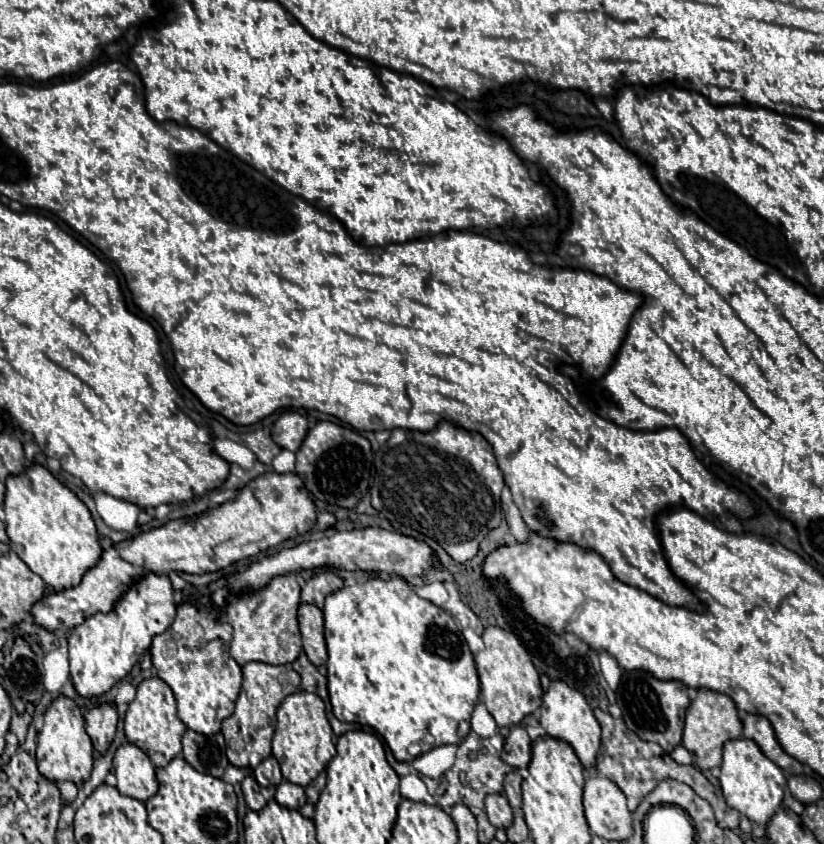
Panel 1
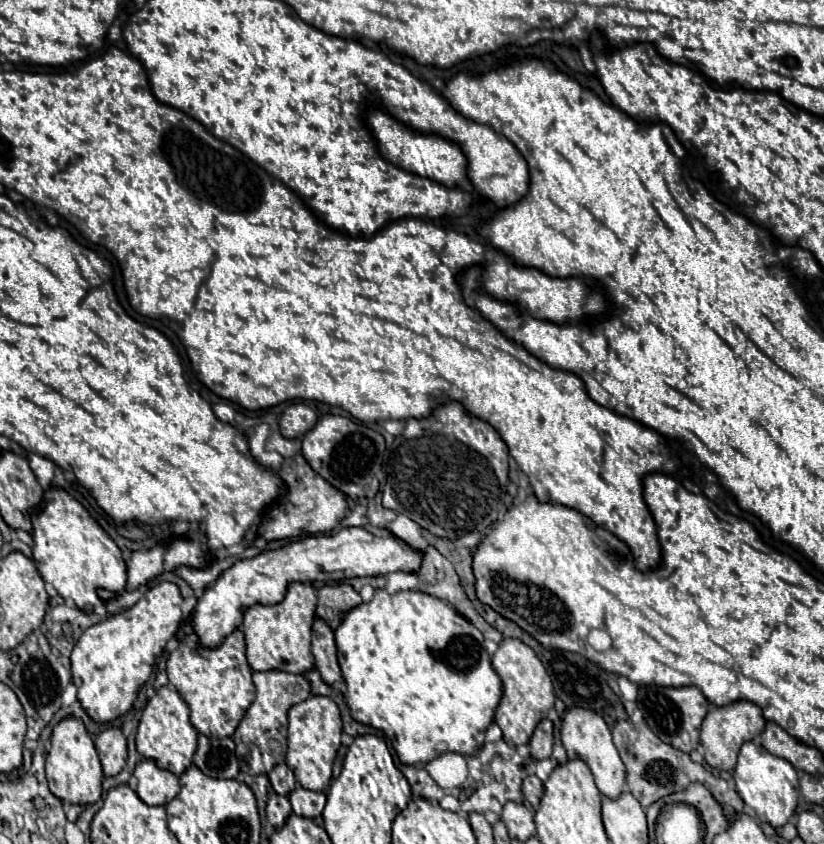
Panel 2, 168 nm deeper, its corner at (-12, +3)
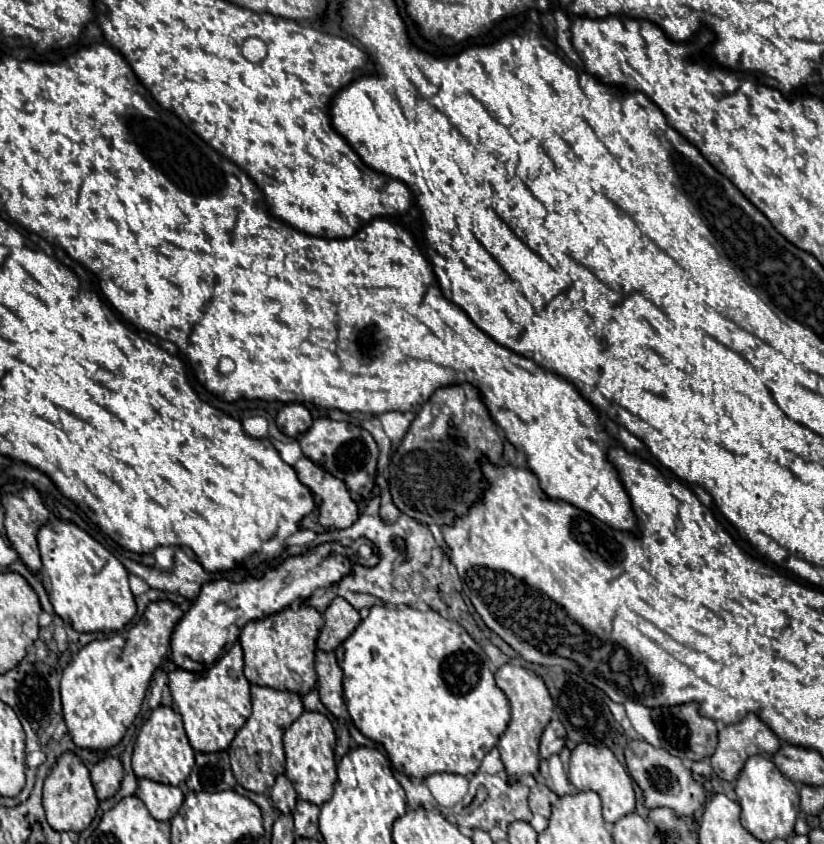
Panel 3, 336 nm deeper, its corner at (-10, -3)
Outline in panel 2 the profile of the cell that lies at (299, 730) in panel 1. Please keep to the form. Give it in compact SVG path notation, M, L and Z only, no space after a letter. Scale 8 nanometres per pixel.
M311 695L303 703L289 709L289 735L287 735L287 765L293 769L297 781L311 791L323 791L331 783L331 769L335 755L341 747L341 717L339 707L331 697Z

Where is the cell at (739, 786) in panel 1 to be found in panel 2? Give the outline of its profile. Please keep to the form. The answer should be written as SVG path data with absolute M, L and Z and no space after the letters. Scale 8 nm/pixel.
M751 741L741 745L739 761L733 771L733 779L737 785L739 797L745 801L745 805L755 809L755 813L759 815L761 821L771 823L773 827L781 827L795 813L797 797L799 797L799 777L791 763L787 763L781 757L771 755L761 745L755 745Z

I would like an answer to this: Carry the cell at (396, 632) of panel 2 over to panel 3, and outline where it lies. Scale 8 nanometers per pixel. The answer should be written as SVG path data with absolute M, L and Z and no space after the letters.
M375 605L335 655L343 669L345 705L355 727L365 737L379 741L393 767L407 777L425 779L435 773L477 773L483 757L497 745L509 725L509 701L495 685L483 649L459 623L443 619L433 609L387 609Z

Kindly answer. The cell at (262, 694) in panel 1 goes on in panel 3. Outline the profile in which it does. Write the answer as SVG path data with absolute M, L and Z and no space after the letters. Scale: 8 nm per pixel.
M251 685L253 711L247 723L237 731L231 747L227 749L231 759L231 769L235 779L253 793L267 793L277 775L285 773L285 751L283 751L283 733L285 729L305 711L301 697L289 691L277 691L271 687Z

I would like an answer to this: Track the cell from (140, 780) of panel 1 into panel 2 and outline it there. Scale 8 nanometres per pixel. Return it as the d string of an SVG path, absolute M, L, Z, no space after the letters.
M141 759L133 777L137 779L137 795L147 805L167 805L179 793L179 779L153 759Z

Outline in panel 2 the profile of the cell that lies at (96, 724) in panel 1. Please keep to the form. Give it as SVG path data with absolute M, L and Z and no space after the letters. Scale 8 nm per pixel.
M109 727L107 731L101 731L95 737L95 745L103 765L103 773L107 777L117 775L125 767L125 759L127 759L127 739L123 735L123 729Z

